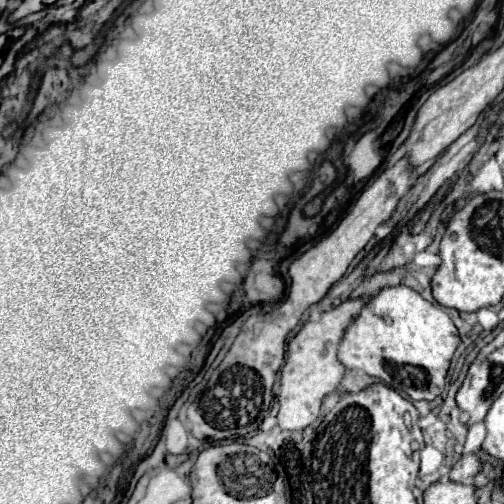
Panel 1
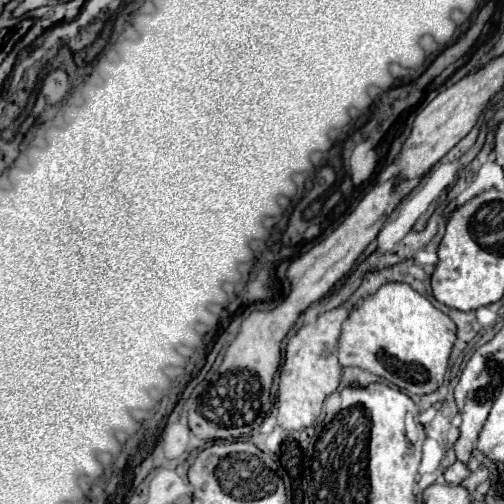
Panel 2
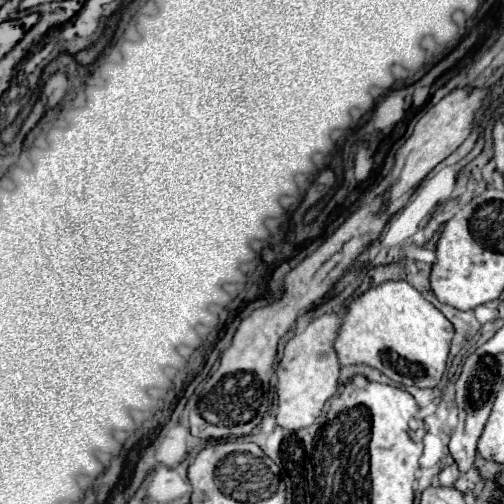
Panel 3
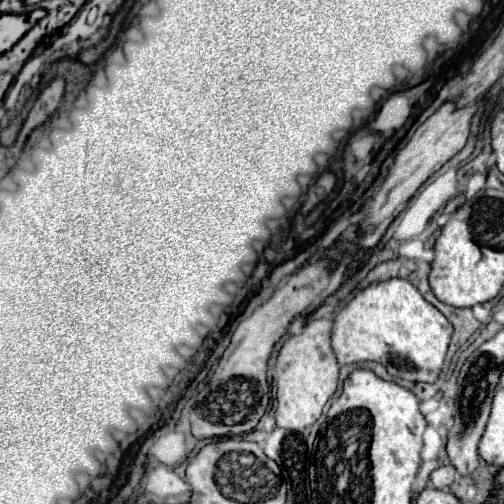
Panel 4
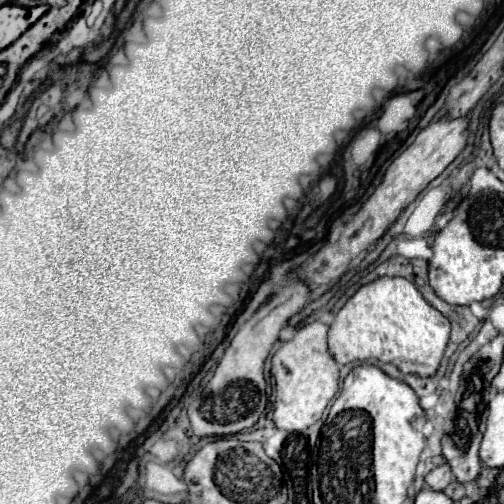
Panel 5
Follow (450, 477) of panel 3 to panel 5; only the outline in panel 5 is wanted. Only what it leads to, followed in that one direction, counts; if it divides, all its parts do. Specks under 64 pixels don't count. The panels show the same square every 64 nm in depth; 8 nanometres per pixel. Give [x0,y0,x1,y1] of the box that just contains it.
[426,464,454,490]

